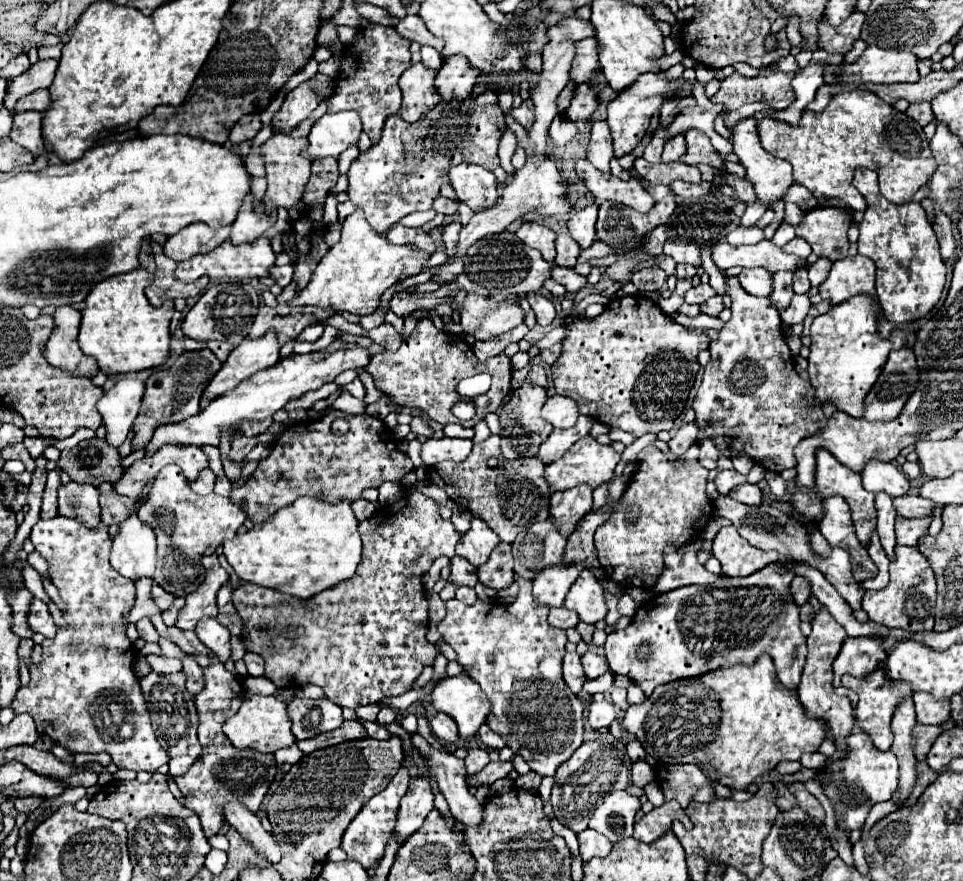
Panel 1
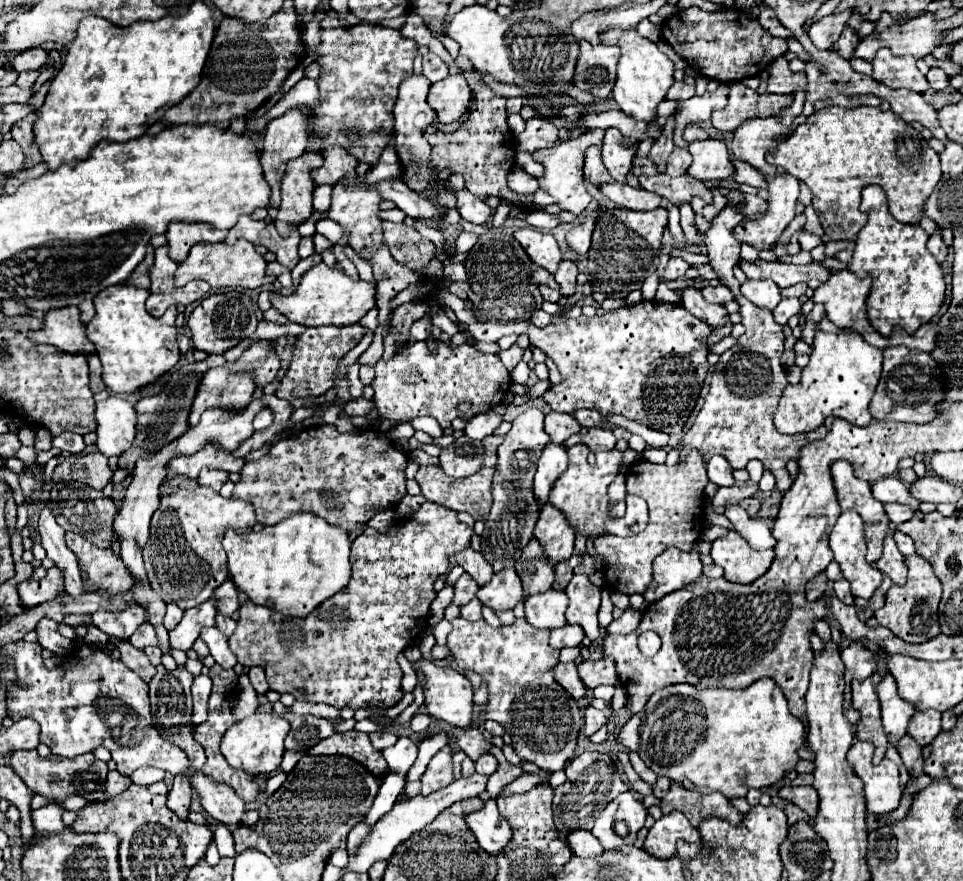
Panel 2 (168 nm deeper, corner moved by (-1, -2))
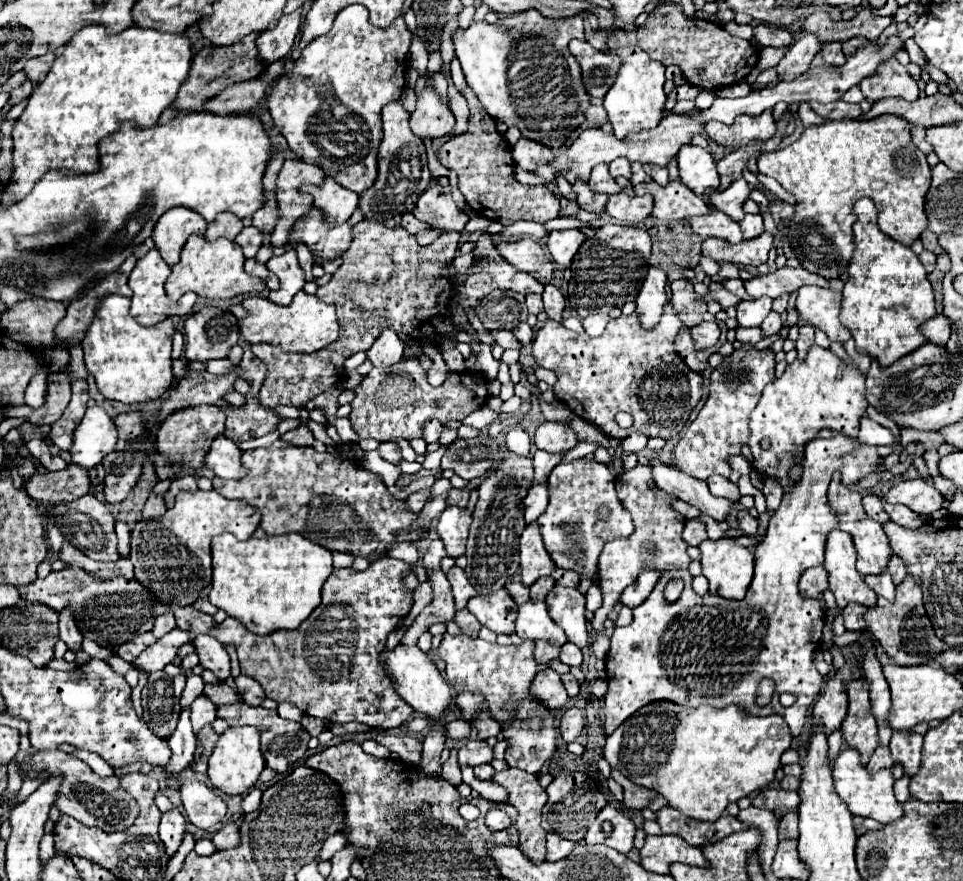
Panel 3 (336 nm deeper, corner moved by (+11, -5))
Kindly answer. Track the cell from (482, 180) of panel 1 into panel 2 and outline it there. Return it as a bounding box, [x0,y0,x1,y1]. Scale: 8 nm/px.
[456,188,492,224]

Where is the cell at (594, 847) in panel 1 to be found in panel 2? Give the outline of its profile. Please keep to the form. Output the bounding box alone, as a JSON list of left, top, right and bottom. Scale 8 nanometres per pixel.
[568,830,604,858]

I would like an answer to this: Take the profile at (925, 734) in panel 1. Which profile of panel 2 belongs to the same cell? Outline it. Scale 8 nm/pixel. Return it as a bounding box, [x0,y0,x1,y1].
[898,736,924,778]

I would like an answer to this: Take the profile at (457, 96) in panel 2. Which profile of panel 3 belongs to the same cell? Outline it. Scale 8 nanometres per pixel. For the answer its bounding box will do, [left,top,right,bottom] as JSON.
[410,87,454,137]

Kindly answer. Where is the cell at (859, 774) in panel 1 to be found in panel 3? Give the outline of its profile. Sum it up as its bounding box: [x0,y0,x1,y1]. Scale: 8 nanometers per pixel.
[832,747,902,823]

